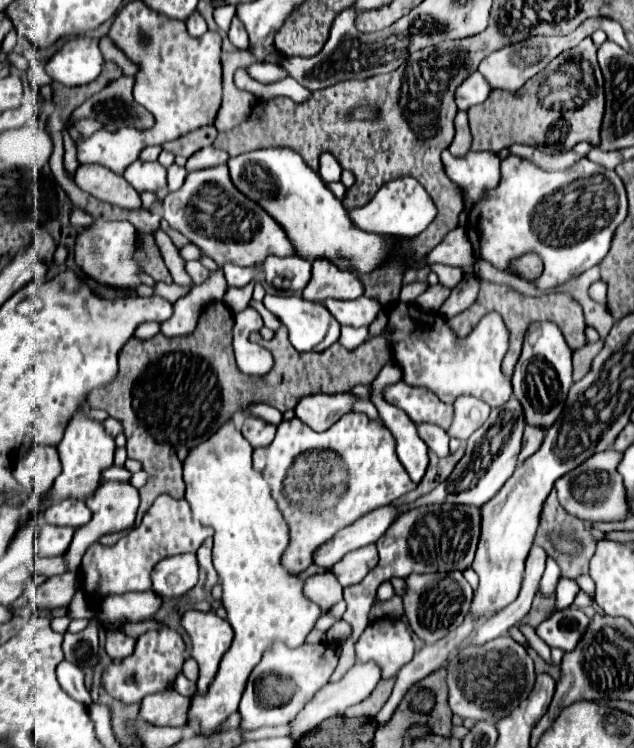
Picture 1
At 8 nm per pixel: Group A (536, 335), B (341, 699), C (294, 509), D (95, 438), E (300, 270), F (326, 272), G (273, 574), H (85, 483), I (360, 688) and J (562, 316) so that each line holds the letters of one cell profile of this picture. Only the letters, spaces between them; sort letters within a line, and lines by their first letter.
A
B I
C
D H
E
F
G
J

